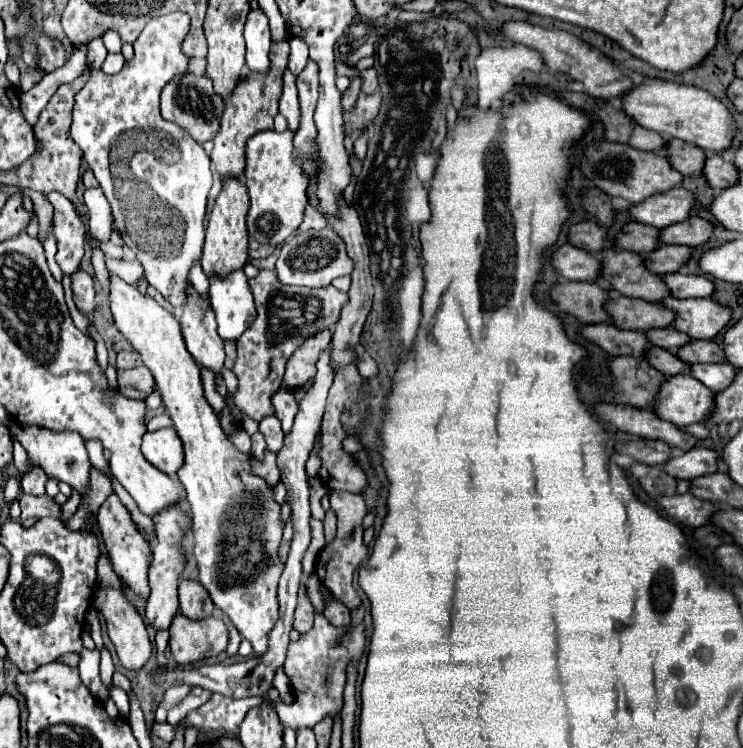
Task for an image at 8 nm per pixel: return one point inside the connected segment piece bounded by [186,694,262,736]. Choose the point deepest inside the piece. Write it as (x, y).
(222, 714)

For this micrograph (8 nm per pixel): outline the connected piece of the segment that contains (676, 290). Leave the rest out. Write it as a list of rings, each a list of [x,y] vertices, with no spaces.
[[[666,274],[664,282],[670,286],[671,296],[679,299],[709,297],[714,294],[714,282],[706,276]]]

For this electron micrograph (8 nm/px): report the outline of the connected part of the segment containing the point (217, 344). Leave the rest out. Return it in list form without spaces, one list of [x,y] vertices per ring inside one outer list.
[[[192,284],[190,288],[186,288],[186,298],[188,300],[186,306],[182,306],[180,316],[186,348],[198,364],[220,374],[224,366],[224,342],[216,332],[214,312],[206,304],[206,300],[198,296],[198,292],[194,292]]]

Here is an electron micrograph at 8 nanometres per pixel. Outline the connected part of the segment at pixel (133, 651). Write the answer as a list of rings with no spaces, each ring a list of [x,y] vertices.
[[[100,586],[94,596],[94,610],[98,614],[102,614],[106,620],[108,636],[110,636],[112,644],[116,646],[116,654],[118,654],[122,666],[130,668],[130,670],[138,670],[140,666],[144,666],[148,662],[148,658],[152,656],[152,644],[148,640],[148,632],[146,632],[146,624],[144,624],[142,616],[138,614],[136,606],[126,598],[126,592],[122,588],[102,588]]]

